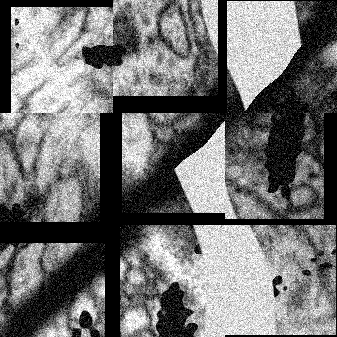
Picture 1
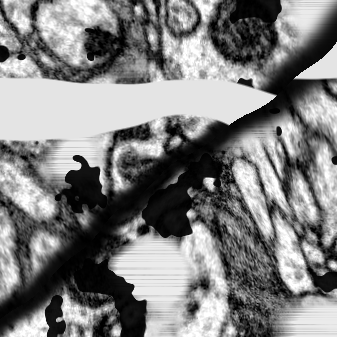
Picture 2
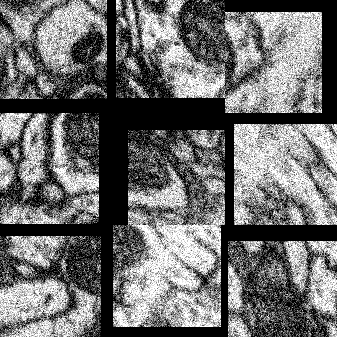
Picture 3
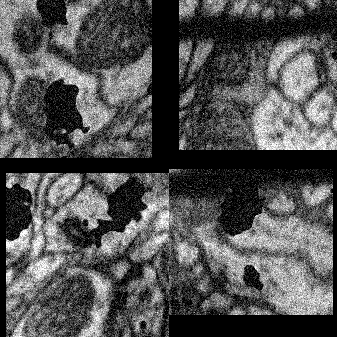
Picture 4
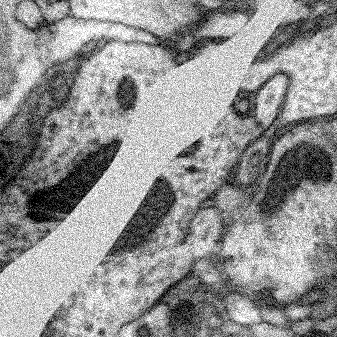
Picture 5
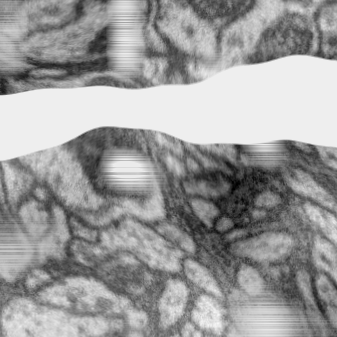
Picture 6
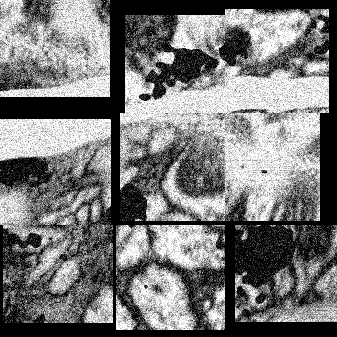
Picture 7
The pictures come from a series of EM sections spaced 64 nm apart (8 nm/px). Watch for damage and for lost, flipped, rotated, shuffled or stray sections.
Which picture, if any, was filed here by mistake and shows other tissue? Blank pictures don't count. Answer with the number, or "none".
5

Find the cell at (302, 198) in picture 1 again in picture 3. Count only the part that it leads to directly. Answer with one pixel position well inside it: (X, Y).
(23, 270)

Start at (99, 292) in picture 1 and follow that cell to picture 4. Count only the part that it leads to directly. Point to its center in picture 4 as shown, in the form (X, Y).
(184, 255)

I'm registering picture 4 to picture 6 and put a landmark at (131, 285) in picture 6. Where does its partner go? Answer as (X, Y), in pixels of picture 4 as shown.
(194, 207)

